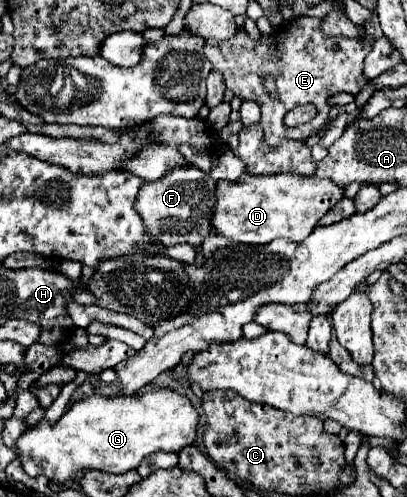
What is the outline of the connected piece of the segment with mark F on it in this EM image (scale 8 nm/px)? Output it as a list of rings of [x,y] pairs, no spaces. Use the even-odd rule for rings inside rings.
[[[192,164],[174,166],[168,174],[164,174],[164,178],[156,182],[146,182],[136,200],[136,212],[144,218],[148,232],[166,246],[188,242],[198,248],[202,238],[212,228],[210,226],[212,206],[214,206],[214,180],[210,178],[210,174],[202,172]]]

